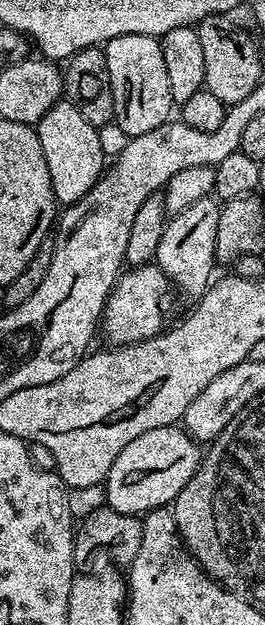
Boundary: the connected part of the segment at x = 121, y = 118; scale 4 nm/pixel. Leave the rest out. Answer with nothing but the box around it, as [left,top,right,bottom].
[103,35,174,133]

